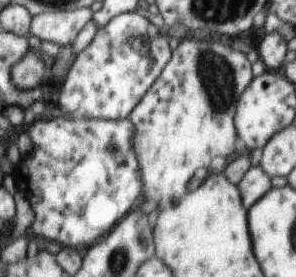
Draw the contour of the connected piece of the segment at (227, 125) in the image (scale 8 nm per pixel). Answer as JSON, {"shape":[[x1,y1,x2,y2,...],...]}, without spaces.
{"shape":[[187,36,181,39,173,54,171,64,163,68,163,76,155,80,155,88,143,96,143,104,130,112,128,119,135,125,134,148,138,149,141,165,143,198,155,204,165,204,165,198,173,200,173,190,189,184,189,178,197,168,205,168,213,158,227,158,233,152,237,140,233,114,235,104,251,82,251,64,245,54,225,48,225,40,197,41]]}

